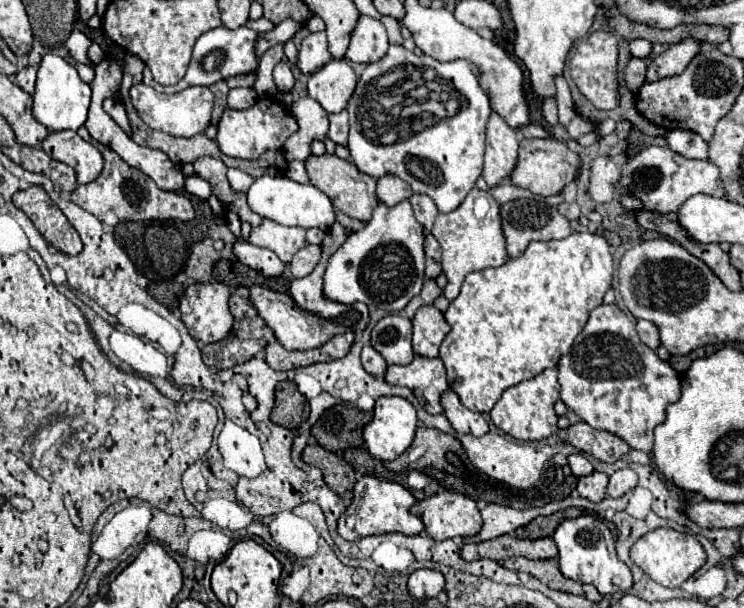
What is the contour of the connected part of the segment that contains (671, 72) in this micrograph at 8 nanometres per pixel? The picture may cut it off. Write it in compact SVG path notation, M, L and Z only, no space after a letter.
M693 38L669 46L667 52L657 56L649 64L649 68L647 68L647 82L657 82L661 78L679 76L687 68L687 64L693 60L693 56L699 52L699 46L701 46L701 42L693 40Z

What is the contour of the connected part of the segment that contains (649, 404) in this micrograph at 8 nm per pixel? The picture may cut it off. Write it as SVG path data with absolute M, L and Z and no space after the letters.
M615 304L597 306L583 332L575 338L569 354L561 356L559 364L559 384L561 384L561 400L573 410L583 422L597 430L607 430L623 438L633 450L651 452L653 448L653 428L665 420L665 410L669 404L677 402L681 396L681 378L663 362L649 346L645 346L635 330L635 322L627 318L627 314Z

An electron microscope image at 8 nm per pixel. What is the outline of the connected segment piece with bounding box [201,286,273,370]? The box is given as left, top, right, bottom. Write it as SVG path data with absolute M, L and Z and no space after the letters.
M239 286L231 298L229 298L229 310L235 318L235 324L233 324L233 330L229 332L227 338L215 342L215 344L207 344L205 348L201 348L201 354L203 354L203 362L207 366L215 366L219 370L225 370L225 368L233 368L235 364L243 364L247 360L251 360L253 356L261 354L267 346L267 342L273 338L273 332L265 326L265 322L257 316L257 310L249 304L249 290Z

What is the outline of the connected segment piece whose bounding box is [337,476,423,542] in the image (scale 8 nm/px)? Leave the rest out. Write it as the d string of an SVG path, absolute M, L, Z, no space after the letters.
M363 476L357 484L363 486L363 492L361 492L361 498L359 498L359 506L357 506L357 522L355 522L355 528L349 530L345 526L347 514L343 514L339 518L339 522L337 522L337 532L339 532L341 538L355 542L355 540L361 540L365 536L383 534L383 532L385 534L387 532L401 532L405 536L415 536L415 534L423 532L421 520L409 512L409 508L415 504L415 498L411 496L411 492L407 488L403 488L397 482L379 480L375 476Z

